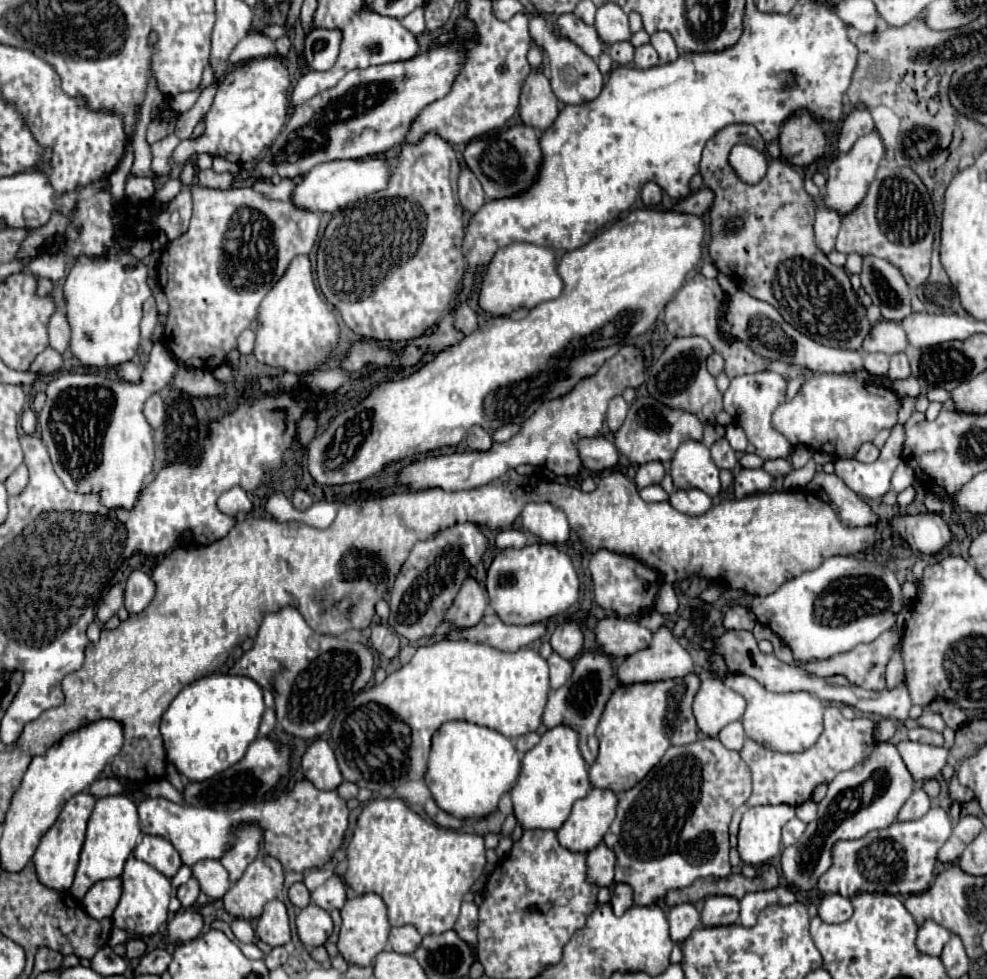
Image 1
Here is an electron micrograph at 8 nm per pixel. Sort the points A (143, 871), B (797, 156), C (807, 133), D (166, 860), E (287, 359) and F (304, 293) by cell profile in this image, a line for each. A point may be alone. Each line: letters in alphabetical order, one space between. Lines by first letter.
A
B C
D
E F

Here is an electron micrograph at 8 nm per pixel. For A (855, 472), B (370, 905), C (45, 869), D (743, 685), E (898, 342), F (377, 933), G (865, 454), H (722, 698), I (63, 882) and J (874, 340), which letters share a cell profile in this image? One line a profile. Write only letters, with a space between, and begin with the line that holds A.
A
B F
C I
D
E J
G
H

